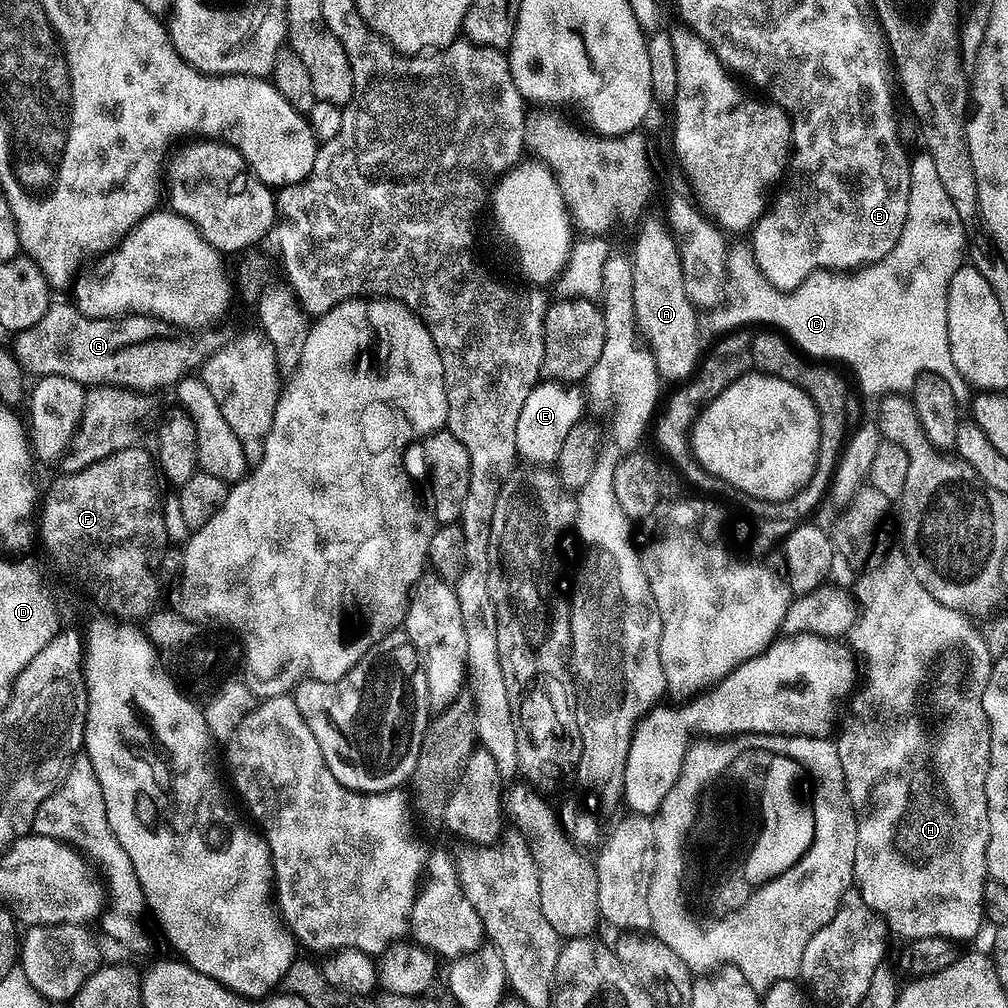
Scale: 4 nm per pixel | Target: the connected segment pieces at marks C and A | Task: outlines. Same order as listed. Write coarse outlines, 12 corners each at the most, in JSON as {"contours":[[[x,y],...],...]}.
{"contours":[[[912,156],[902,234],[788,292],[727,249],[720,330],[760,324],[852,367],[879,398],[951,362],[947,287],[962,218]],[[639,225],[630,251],[636,330],[665,381],[702,359],[675,237]]]}

